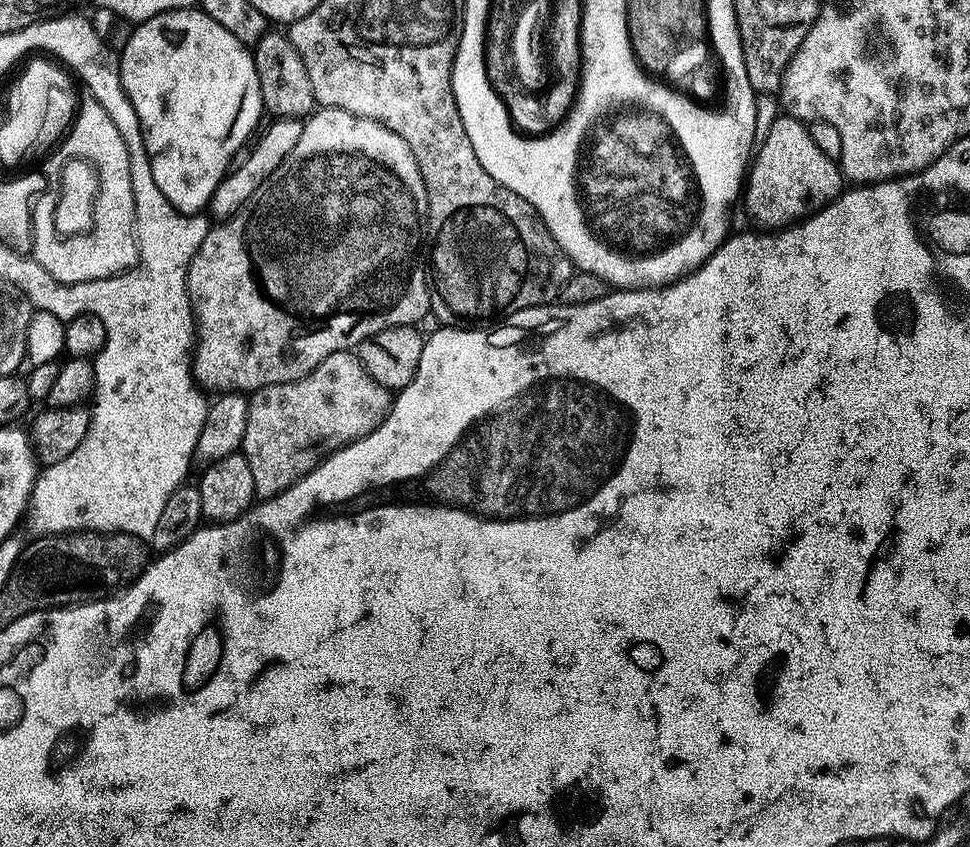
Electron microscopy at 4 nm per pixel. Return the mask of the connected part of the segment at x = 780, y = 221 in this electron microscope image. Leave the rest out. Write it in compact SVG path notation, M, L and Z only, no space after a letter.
M780 114L755 149L742 204L764 227L761 229L784 230L831 204L845 184L839 163L818 150L814 138L808 133L808 124L794 116Z

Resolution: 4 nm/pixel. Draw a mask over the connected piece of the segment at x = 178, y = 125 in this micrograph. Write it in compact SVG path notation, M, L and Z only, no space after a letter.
M199 7L183 8L182 10L170 10L166 14L158 14L146 22L135 25L129 31L128 39L124 41L118 52L120 62L120 81L124 87L126 98L130 98L130 106L134 106L134 114L138 114L140 129L144 135L144 149L150 162L150 174L154 174L154 182L158 185L158 193L167 198L173 206L182 214L195 216L203 213L211 205L212 195L217 186L224 181L225 176L230 171L230 158L234 158L234 150L238 146L249 143L252 131L257 131L256 123L260 116L265 115L262 94L258 86L258 70L252 57L249 45L238 42L230 30L218 26L214 18L210 18L206 13L200 11Z

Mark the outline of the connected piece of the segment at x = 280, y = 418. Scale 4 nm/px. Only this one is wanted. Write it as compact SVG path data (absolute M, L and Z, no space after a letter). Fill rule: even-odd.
M352 350L330 354L330 358L323 360L301 380L289 384L267 384L251 393L242 454L250 462L250 474L254 474L257 497L260 500L271 500L273 496L286 491L296 481L308 475L322 457L330 456L339 448L345 448L347 444L371 434L384 421L392 402L389 389L383 388L374 379L366 366L362 366L359 355Z

